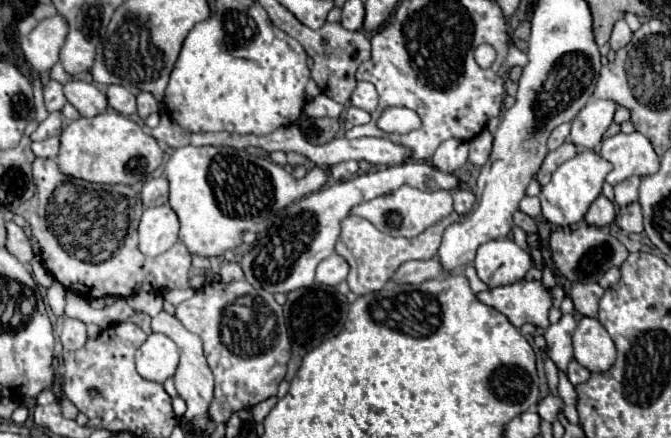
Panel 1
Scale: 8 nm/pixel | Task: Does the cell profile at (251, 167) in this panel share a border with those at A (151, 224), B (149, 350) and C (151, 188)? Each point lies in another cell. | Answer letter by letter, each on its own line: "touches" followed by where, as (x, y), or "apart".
A: touches (178, 221)
B: apart
C: touches (168, 189)

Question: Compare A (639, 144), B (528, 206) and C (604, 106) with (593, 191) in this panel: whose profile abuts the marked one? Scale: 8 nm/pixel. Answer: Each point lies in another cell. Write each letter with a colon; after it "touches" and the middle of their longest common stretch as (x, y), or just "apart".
A: touches (607, 162)
B: touches (539, 205)
C: touches (588, 148)

